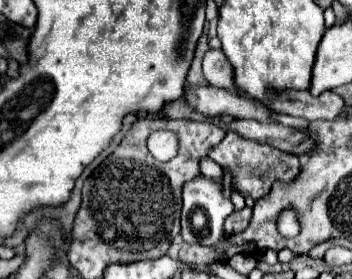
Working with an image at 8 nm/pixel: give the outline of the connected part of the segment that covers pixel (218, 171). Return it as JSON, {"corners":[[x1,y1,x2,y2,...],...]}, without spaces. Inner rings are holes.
{"corners":[[210,158,200,160,200,170,202,170,204,176,208,176,208,178,212,178,212,180,220,180,222,174,224,174,222,168,220,168,214,160,210,160]]}

